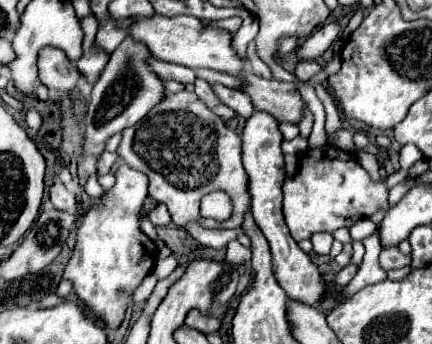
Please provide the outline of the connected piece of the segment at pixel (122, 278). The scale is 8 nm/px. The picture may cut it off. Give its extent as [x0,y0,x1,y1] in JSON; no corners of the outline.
[64,162,156,328]

